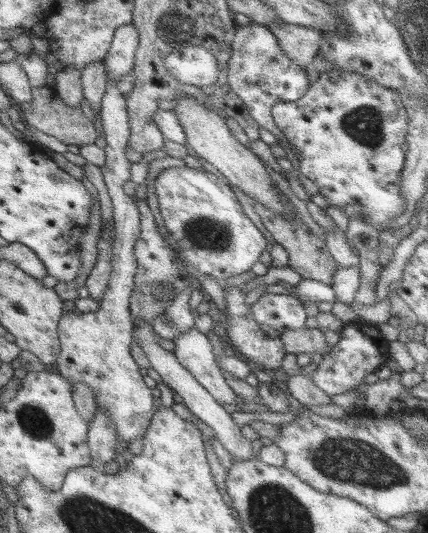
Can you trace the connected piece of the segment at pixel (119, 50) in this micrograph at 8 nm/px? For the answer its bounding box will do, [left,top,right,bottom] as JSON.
[101,24,138,82]

